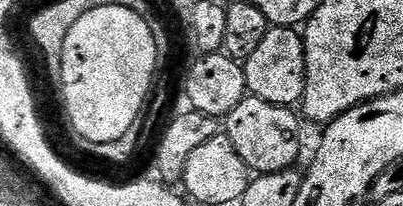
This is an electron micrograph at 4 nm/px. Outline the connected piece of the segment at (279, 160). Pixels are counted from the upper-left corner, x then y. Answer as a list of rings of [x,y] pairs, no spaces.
[[[248,95],[224,121],[224,131],[236,147],[237,153],[258,175],[275,175],[295,166],[302,141],[301,118],[291,108],[270,105],[266,101]]]

